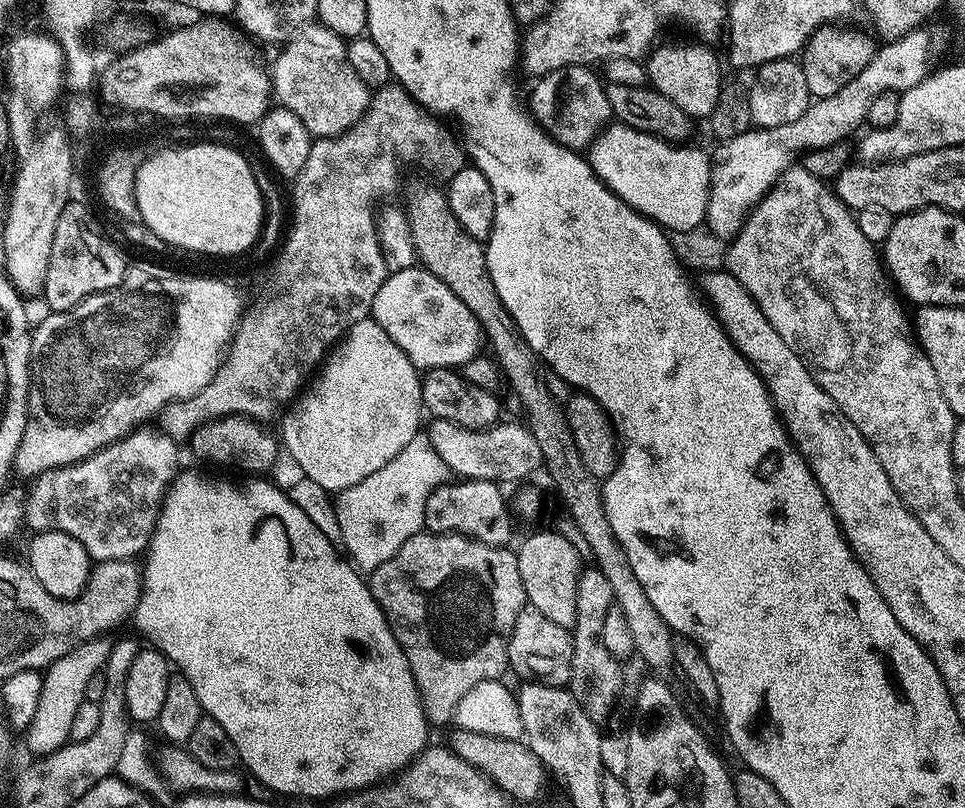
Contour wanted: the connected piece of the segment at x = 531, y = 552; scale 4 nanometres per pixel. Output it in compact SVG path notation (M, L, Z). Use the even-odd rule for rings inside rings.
M563 531L536 532L515 549L518 558L518 574L522 574L524 599L531 607L542 610L550 622L572 630L575 626L575 591L582 571L582 559Z

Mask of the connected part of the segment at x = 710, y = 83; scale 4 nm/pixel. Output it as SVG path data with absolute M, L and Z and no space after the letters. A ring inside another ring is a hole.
M661 43L659 46L651 49L650 55L646 60L646 67L651 87L655 88L657 92L666 94L666 98L670 98L670 102L674 102L674 106L678 106L678 110L682 110L693 118L699 118L699 116L707 118L711 116L714 106L718 106L718 94L722 87L722 79L720 80L720 60L704 45L707 43L698 43L702 44L662 45L663 43Z

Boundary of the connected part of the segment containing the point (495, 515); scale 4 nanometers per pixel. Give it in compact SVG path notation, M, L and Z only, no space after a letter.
M461 479L460 484L445 482L434 489L430 498L426 498L426 514L424 526L430 532L454 532L457 536L469 536L498 548L509 543L512 536L512 516L508 513L510 504L504 501L499 483L486 480Z

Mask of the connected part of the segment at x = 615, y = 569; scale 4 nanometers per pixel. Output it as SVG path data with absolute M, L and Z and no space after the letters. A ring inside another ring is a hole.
M443 191L424 193L417 198L416 205L412 209L407 209L406 215L408 217L407 231L411 232L416 243L417 261L430 274L434 274L439 280L446 282L446 286L450 286L453 294L468 307L470 314L474 314L474 318L479 322L483 335L486 337L487 345L489 342L492 346L490 352L496 364L502 369L503 379L506 381L506 384L508 380L513 394L520 399L520 404L524 407L525 418L523 417L523 419L526 421L526 425L529 431L532 432L541 451L543 471L548 471L548 476L552 479L552 484L556 487L556 492L560 495L560 500L564 503L564 508L568 511L569 518L572 519L570 521L571 527L580 530L583 537L586 538L586 543L590 546L591 559L594 561L594 566L610 582L615 607L620 608L622 614L626 614L626 622L628 623L630 635L634 638L634 646L636 647L635 655L637 657L641 656L656 671L653 673L660 674L663 668L671 669L673 667L672 642L674 633L668 627L665 620L654 610L654 604L650 602L650 598L646 598L646 590L642 590L642 582L638 582L638 578L634 578L634 570L630 570L630 562L626 562L626 550L622 550L618 538L614 538L614 530L610 530L610 518L606 518L601 481L592 476L590 470L586 470L586 466L582 466L582 458L578 454L578 446L574 442L574 434L568 425L568 417L565 409L548 392L545 377L542 375L542 372L536 369L538 358L532 353L526 341L521 338L520 331L516 329L515 322L508 317L508 312L498 298L498 290L494 290L494 282L488 273L488 257L486 255L485 245L462 230L458 218L454 218L454 214L450 210L448 197Z

